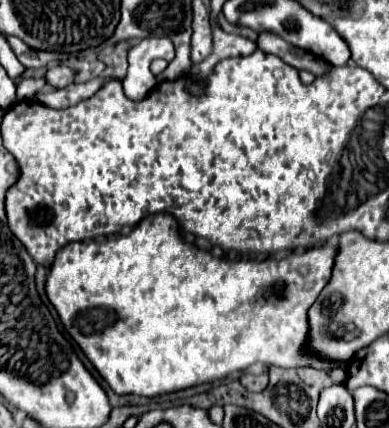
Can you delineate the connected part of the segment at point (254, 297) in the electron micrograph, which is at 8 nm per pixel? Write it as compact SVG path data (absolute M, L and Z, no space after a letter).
M151 214L151 216L143 218L143 222L139 222L127 236L119 236L119 238L107 240L103 244L97 244L97 242L71 242L71 244L63 246L57 252L57 256L53 260L53 266L49 270L45 292L47 292L49 302L57 310L61 324L69 332L69 336L79 344L83 354L91 360L95 370L105 378L105 382L113 388L115 394L119 394L119 396L137 394L137 396L153 398L153 396L159 396L159 394L169 394L173 390L177 392L177 390L193 388L197 384L223 380L227 374L245 370L245 368L253 366L255 362L261 362L261 364L267 364L267 366L273 364L273 366L281 366L281 368L299 368L299 366L309 366L309 368L317 368L317 370L329 368L331 362L309 358L303 350L303 342L307 338L307 310L317 300L323 286L329 282L331 268L333 268L333 258L335 258L335 246L329 246L329 244L315 246L315 248L311 248L303 254L291 254L283 260L265 258L261 262L257 262L257 260L237 260L237 262L233 262L233 260L225 260L225 258L215 258L207 250L197 250L195 246L185 244L181 240L179 226L177 226L175 218L171 218L171 214Z

